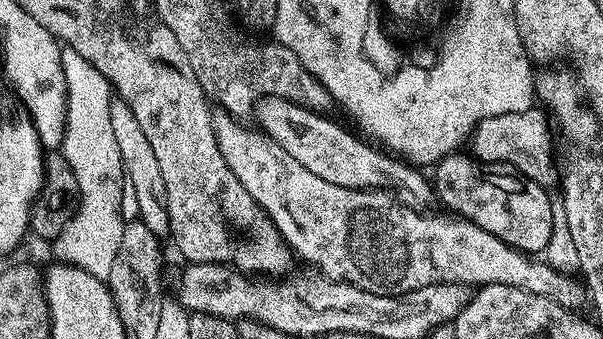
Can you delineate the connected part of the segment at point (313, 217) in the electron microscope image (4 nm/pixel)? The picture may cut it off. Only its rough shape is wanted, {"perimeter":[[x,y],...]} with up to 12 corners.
{"perimeter":[[213,115],[223,161],[290,248],[383,295],[582,288],[473,223],[331,185]]}

